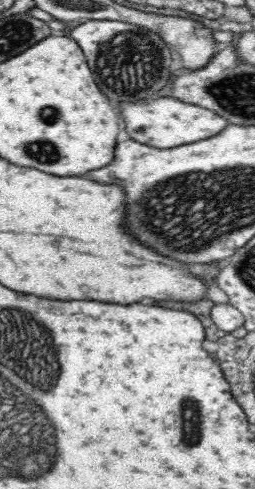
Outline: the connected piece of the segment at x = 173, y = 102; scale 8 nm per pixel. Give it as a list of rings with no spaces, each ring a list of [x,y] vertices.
[[[151,97],[141,103],[123,103],[121,105],[121,121],[125,123],[125,131],[133,141],[143,145],[151,145],[155,149],[175,149],[179,145],[191,145],[197,141],[205,141],[209,137],[219,135],[229,127],[229,121],[215,111],[209,111],[199,105],[189,105],[185,101],[173,97]]]

